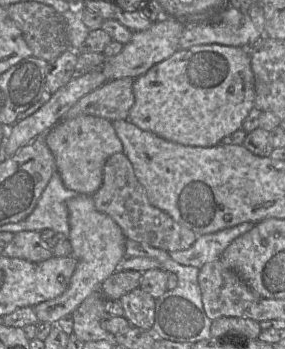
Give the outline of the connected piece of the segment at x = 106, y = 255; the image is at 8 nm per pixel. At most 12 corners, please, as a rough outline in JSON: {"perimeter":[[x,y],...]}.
{"perimeter":[[91,195],[65,202],[77,266],[67,289],[34,306],[71,316],[125,258],[126,237]]}

